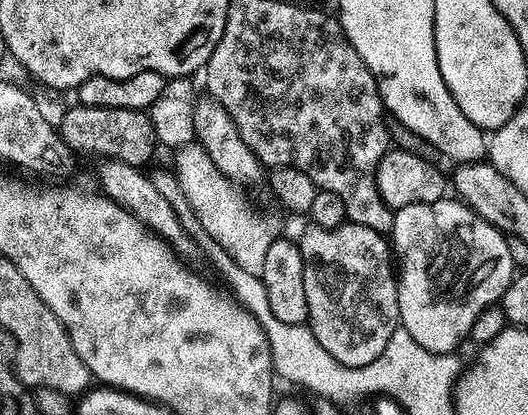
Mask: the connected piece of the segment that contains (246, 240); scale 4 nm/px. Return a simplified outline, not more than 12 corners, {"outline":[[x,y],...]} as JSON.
{"outline":[[204,147],[172,157],[199,223],[260,277],[279,236]]}

